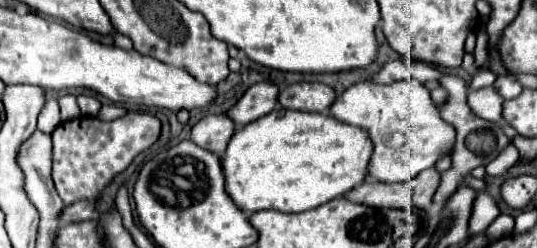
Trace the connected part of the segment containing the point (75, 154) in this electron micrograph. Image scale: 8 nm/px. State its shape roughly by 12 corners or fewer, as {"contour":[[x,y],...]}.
{"contour":[[78,116],[52,132],[68,206],[98,198],[160,138],[156,116]]}

